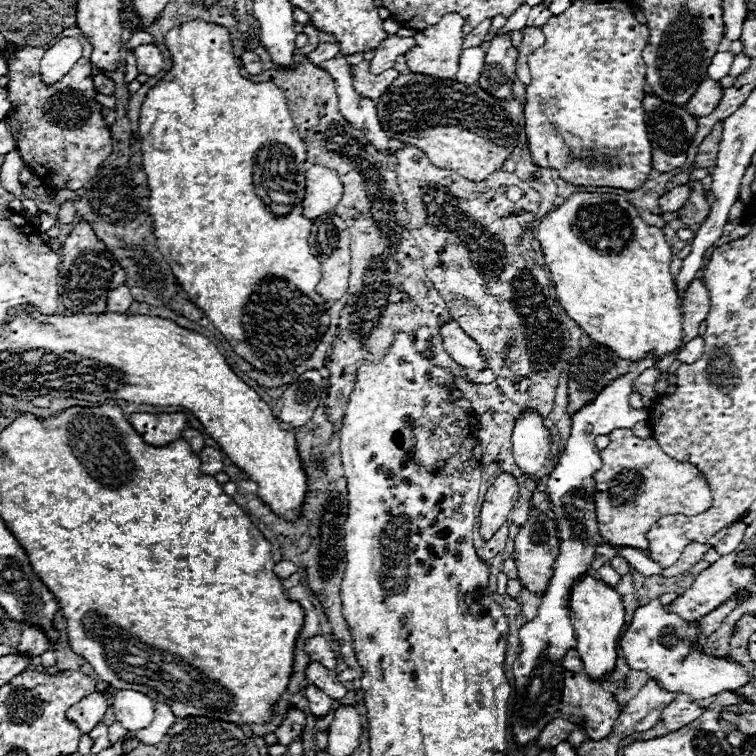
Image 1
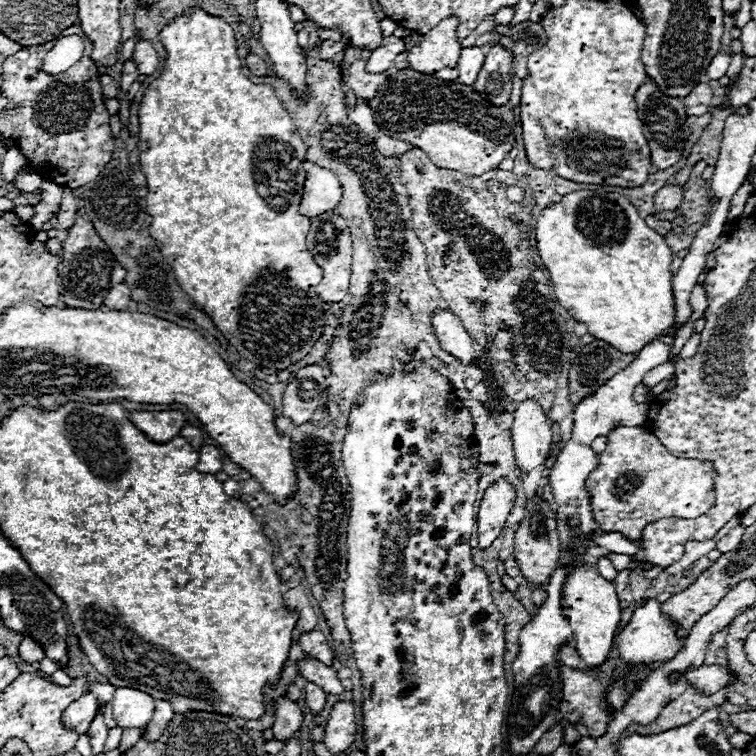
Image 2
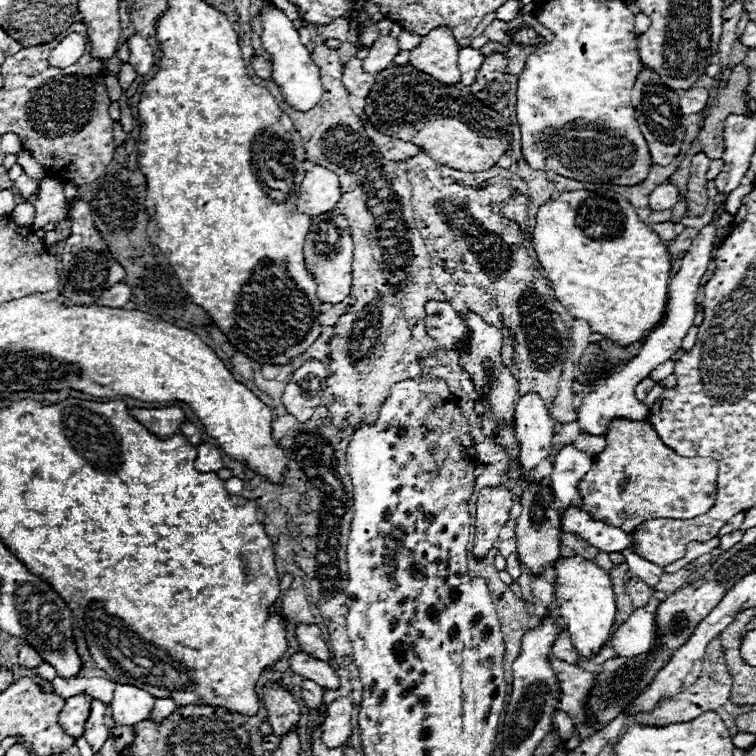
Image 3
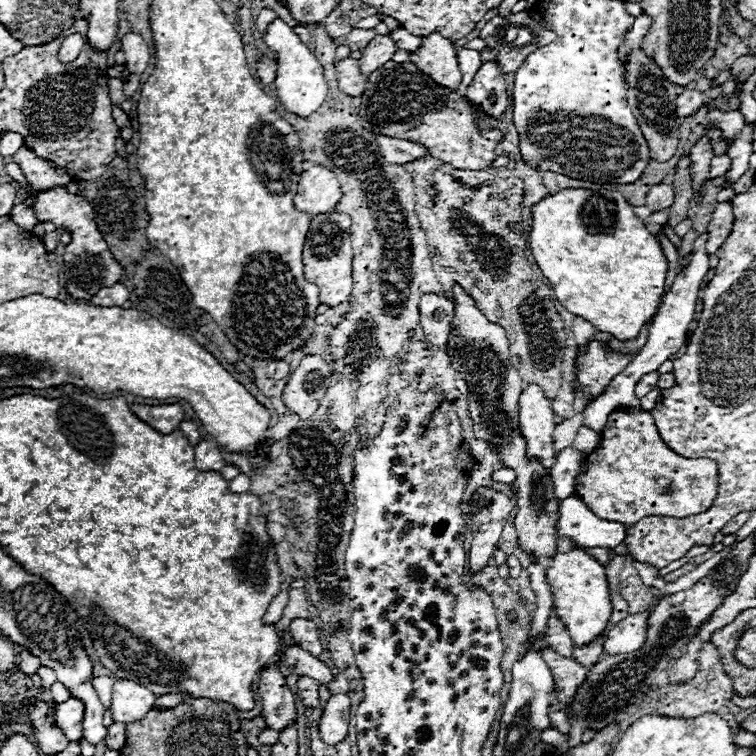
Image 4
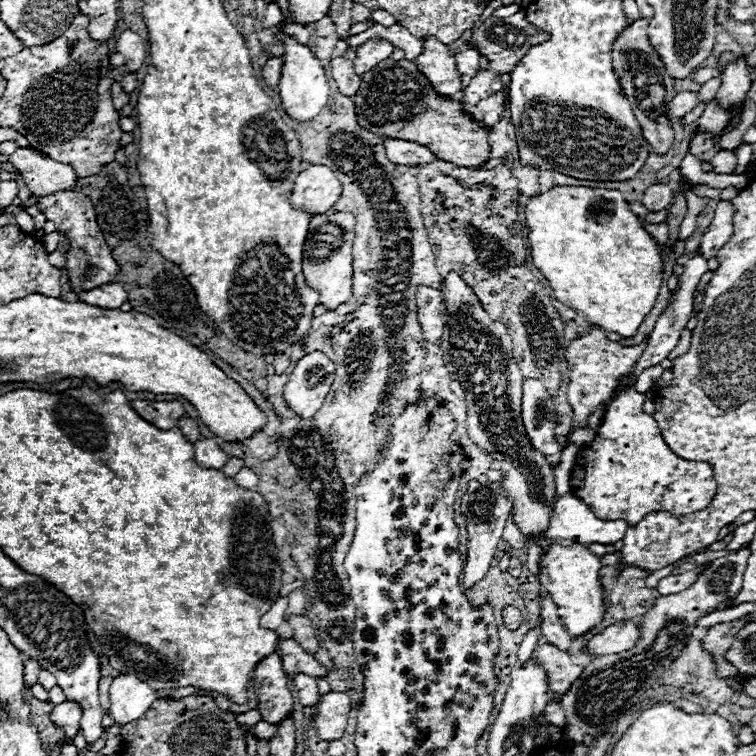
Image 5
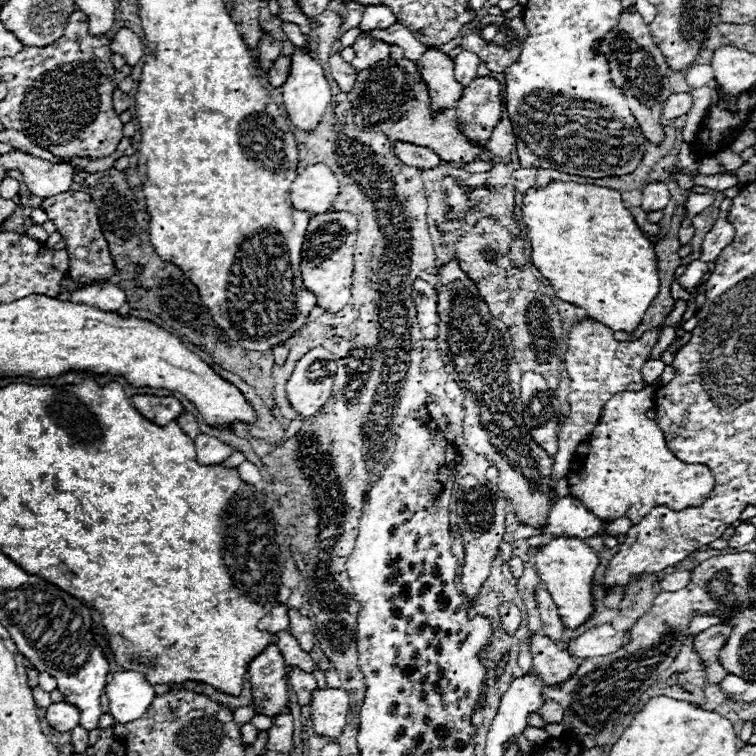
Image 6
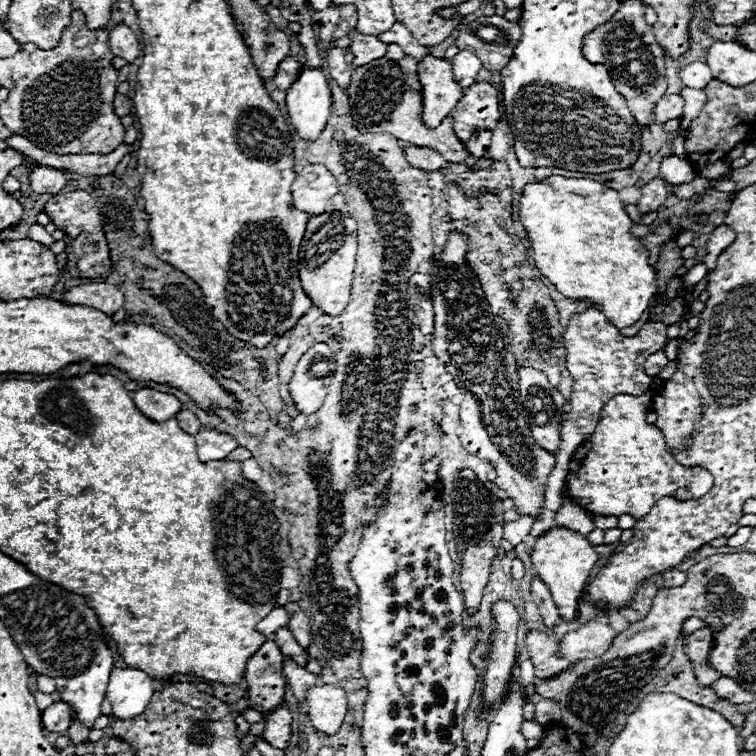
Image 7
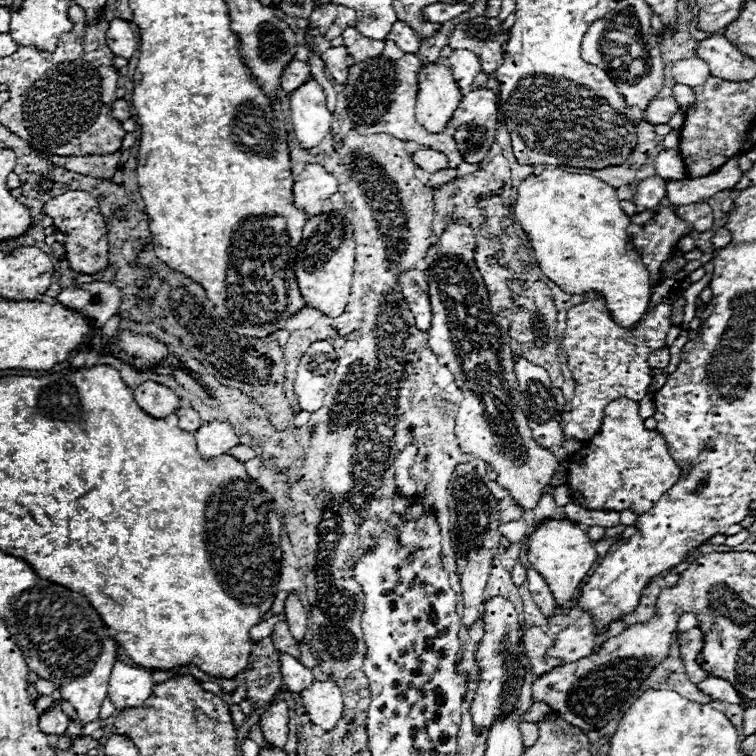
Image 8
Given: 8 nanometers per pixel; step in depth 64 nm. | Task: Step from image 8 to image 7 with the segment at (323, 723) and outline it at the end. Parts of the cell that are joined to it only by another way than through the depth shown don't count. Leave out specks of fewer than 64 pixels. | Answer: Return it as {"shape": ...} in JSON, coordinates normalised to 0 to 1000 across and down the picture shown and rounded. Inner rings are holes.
{"shape":[[[426,905],[426,907],[413,907],[405,915],[405,937],[410,955],[418,966],[429,971],[444,971],[460,942],[460,929],[452,910],[444,910],[439,905]]]}

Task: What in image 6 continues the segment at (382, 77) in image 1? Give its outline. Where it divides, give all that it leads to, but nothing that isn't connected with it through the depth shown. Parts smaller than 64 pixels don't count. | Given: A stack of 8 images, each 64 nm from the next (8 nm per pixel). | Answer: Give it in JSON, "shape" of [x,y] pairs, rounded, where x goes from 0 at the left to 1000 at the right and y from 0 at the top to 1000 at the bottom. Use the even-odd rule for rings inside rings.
{"shape":[[[439,71],[434,85],[437,85],[437,98],[444,106],[447,116],[452,122],[463,122],[468,116],[468,108],[471,108],[471,93],[460,82],[455,82],[450,71]]]}

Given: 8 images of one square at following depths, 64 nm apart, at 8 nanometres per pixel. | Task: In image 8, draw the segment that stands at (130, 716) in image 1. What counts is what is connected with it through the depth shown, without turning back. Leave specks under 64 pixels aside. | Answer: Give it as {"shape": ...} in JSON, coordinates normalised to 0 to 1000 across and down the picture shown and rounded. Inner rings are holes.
{"shape":[[[153,873],[146,892],[143,923],[151,929],[153,939],[188,934],[190,926],[201,918],[201,897],[188,884],[175,884],[159,873]]]}

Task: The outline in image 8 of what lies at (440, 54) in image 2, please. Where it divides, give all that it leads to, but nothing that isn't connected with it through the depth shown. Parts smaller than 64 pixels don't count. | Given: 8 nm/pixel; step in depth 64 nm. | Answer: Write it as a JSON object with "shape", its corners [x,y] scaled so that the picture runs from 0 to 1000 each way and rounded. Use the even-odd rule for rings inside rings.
{"shape":[[[563,85],[553,95],[550,159],[571,177],[587,172],[611,132],[598,95],[585,85]]]}

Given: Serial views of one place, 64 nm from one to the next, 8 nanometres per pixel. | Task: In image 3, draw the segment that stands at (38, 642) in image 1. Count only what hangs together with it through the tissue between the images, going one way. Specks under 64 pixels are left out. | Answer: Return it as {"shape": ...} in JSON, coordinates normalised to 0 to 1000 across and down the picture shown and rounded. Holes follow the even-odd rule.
{"shape":[[[29,852],[29,857],[26,857],[26,881],[34,884],[34,886],[42,886],[42,884],[48,884],[53,876],[56,876],[53,865],[50,865],[45,857],[40,857],[37,852]]]}

